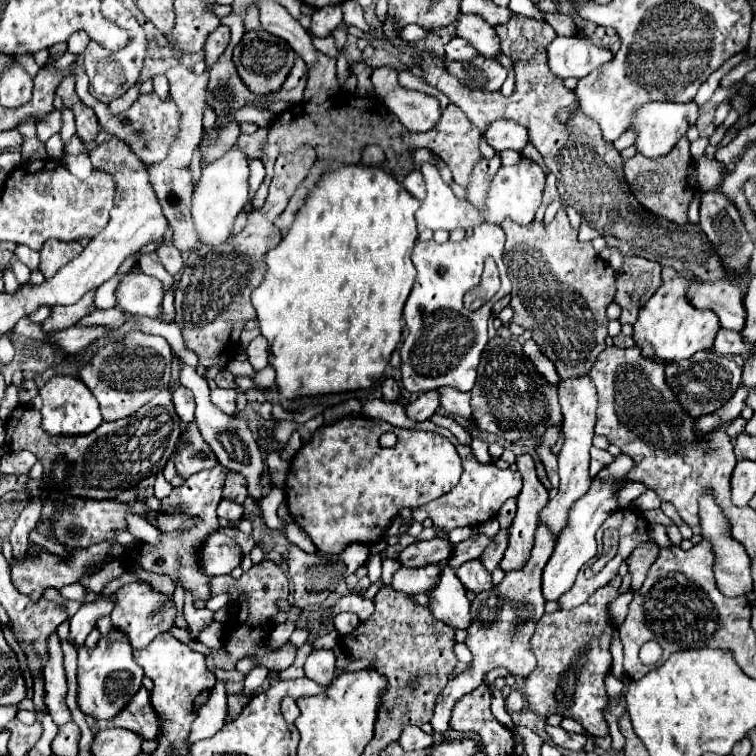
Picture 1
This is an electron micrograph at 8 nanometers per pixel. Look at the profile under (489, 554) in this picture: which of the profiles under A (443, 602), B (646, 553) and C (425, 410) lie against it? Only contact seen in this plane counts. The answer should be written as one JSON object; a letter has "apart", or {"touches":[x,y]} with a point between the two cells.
{"A":"apart","B":"apart","C":"apart"}

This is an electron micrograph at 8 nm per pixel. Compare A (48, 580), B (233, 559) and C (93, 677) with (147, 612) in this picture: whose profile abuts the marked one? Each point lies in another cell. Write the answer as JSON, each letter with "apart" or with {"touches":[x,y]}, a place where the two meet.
{"A":"apart","B":"apart","C":{"touches":[126,637]}}

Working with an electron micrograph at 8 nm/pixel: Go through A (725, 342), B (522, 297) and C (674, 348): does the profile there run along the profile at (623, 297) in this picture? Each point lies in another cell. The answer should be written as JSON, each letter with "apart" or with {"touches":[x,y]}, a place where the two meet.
{"A":"apart","B":{"touches":[615,286]},"C":{"touches":[646,302]}}

